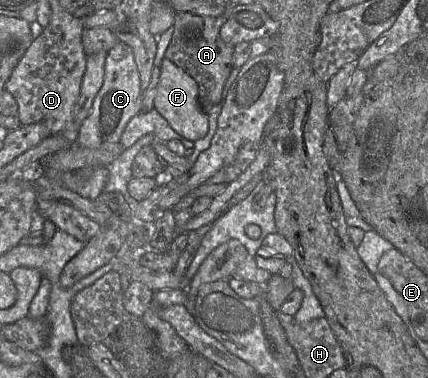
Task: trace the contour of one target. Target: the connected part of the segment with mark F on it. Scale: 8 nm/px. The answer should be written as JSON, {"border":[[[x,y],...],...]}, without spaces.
{"border":[[[164,58],[161,64],[161,76],[157,87],[154,108],[167,120],[175,132],[190,141],[200,140],[208,132],[208,114],[205,114],[200,108],[197,83],[167,58]]]}

